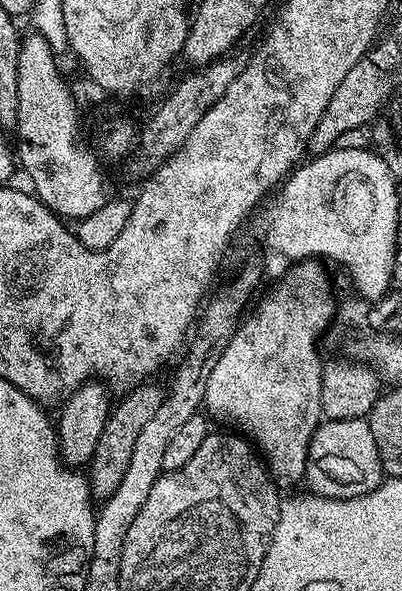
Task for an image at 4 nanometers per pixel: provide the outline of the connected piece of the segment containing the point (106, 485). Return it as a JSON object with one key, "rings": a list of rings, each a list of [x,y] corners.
{"rings":[[[147,381],[130,389],[122,401],[111,406],[106,427],[102,427],[102,436],[98,439],[98,447],[94,447],[94,455],[86,466],[88,485],[92,488],[92,496],[97,502],[103,503],[118,491],[118,483],[122,483],[122,475],[126,475],[126,467],[130,467],[130,455],[134,451],[134,442],[146,428],[146,422],[163,405],[165,390],[156,385],[157,382]]]}

